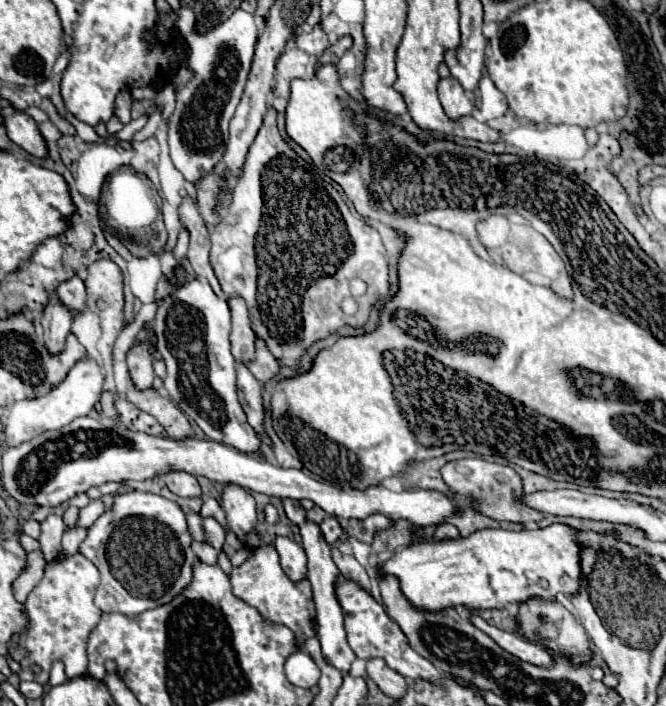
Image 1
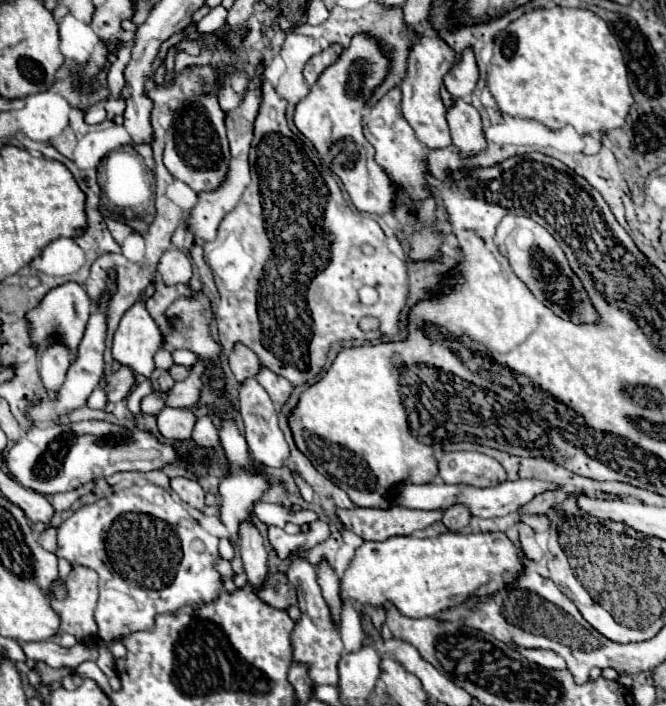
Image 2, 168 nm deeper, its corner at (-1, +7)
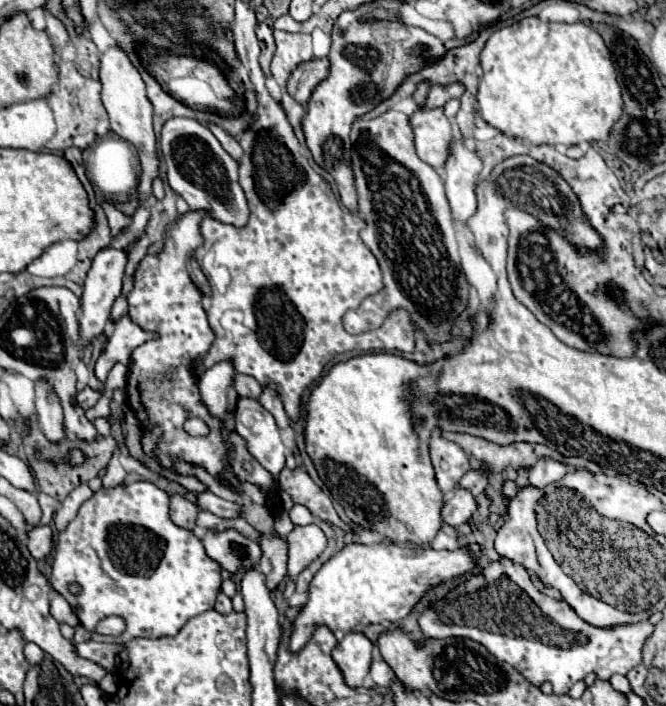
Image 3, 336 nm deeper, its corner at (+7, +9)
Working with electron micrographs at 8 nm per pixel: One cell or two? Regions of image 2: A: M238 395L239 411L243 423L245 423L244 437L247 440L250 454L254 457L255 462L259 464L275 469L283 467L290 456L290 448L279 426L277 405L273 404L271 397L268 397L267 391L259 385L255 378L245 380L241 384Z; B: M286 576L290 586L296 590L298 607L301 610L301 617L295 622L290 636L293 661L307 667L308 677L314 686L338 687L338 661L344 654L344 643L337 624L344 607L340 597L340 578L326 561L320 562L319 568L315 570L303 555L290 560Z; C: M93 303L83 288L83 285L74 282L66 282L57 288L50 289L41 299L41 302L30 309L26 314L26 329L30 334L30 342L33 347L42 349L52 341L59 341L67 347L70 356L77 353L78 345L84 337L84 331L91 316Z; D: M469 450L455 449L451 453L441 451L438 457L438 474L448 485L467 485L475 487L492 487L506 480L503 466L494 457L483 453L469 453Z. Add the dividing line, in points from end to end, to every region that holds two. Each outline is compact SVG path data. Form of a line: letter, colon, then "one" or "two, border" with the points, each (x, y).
A: one
B: two, border (316, 570), (316, 581), (322, 597), (328, 606), (331, 617), (337, 622)
C: one
D: one

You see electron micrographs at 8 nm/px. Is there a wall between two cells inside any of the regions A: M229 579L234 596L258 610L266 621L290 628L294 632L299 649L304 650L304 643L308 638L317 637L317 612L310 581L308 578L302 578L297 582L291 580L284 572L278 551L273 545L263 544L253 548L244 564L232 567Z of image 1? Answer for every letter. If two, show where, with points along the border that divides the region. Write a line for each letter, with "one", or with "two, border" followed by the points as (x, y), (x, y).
A: one

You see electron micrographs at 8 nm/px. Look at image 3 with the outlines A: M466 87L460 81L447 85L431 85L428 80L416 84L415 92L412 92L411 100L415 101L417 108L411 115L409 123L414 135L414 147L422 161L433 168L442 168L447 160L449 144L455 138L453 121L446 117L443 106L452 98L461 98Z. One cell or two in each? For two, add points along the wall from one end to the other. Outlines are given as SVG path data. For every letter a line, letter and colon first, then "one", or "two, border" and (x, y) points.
A: two, border (432, 86), (426, 95), (425, 104), (428, 107), (440, 106), (442, 108)

